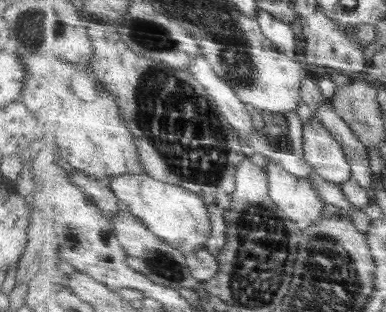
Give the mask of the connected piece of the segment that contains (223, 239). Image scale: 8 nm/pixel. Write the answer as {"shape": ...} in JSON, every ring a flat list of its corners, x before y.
{"shape":[[92,18,89,36,92,38,95,49,91,69,118,99,126,124,137,138,138,147,141,147,145,170,151,176,157,177,159,181,180,185,193,193,202,195,208,203,213,218,213,236,207,247,218,257,224,251,225,245,229,243,229,224,225,215,233,207,234,193,237,192,237,169,244,161,249,160,249,155,242,151,243,143,237,135,237,130,224,117,216,97,202,85,201,81,197,80,192,72,176,69,164,62,136,53,122,39,117,24,111,22,111,26,108,26,107,21]]}

